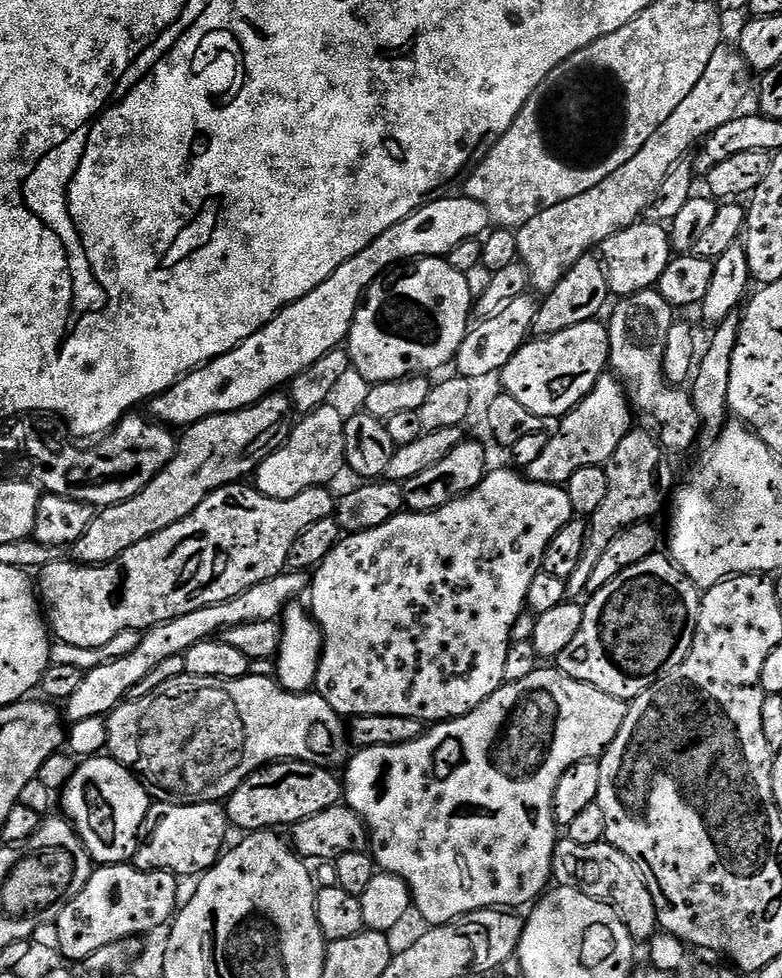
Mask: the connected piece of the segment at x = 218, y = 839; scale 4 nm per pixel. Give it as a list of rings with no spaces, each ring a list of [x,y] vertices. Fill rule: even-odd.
[[[153,803],[148,809],[142,829],[142,839],[134,866],[143,872],[171,872],[177,878],[183,876],[199,877],[216,865],[225,851],[224,839],[230,833],[227,811],[219,803],[214,804],[161,804]]]

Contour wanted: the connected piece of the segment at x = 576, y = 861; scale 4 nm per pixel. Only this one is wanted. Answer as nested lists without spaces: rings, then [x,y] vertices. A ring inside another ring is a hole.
[[[567,838],[559,839],[552,859],[552,875],[559,887],[578,889],[588,897],[612,904],[623,918],[633,941],[648,942],[657,933],[659,924],[653,900],[655,893],[637,864],[616,847],[605,841],[581,846]]]

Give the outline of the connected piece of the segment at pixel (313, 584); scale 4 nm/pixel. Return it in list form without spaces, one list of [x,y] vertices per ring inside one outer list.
[[[493,467],[477,488],[438,510],[433,512],[405,510],[390,518],[390,522],[376,526],[374,530],[345,535],[338,542],[338,546],[334,546],[330,554],[326,554],[319,568],[315,569],[310,580],[310,597],[312,596],[310,611],[312,619],[322,633],[322,651],[314,688],[322,699],[330,702],[330,706],[342,718],[386,714],[425,722],[453,720],[482,706],[482,702],[486,702],[490,694],[494,694],[505,684],[506,654],[513,644],[514,622],[518,622],[518,618],[526,610],[530,582],[534,582],[536,575],[543,569],[546,546],[550,546],[554,534],[558,534],[558,530],[562,530],[562,526],[566,526],[566,522],[574,518],[570,498],[561,485],[534,482],[529,480],[527,475],[513,471]]]

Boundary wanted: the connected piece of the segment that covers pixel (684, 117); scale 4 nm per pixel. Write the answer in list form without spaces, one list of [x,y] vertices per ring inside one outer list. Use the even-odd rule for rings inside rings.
[[[728,42],[722,43],[711,55],[696,92],[684,101],[684,108],[680,108],[680,112],[675,114],[675,119],[672,119],[672,128],[668,128],[668,136],[676,136],[676,140],[672,140],[672,148],[664,149],[664,156],[652,156],[652,152],[648,152],[648,156],[644,156],[644,160],[636,160],[636,164],[626,162],[628,168],[624,166],[624,172],[614,170],[614,174],[610,174],[610,178],[598,182],[598,186],[594,186],[594,190],[590,191],[588,196],[566,198],[566,202],[558,202],[558,206],[550,206],[538,214],[534,214],[534,218],[530,218],[530,222],[522,225],[516,232],[519,263],[523,264],[524,269],[528,272],[529,285],[533,289],[537,288],[535,291],[540,294],[552,292],[554,286],[558,286],[558,282],[562,282],[562,278],[570,270],[570,266],[574,266],[574,262],[578,262],[578,258],[589,255],[593,250],[599,249],[606,238],[637,223],[647,213],[649,204],[656,197],[652,192],[652,184],[662,186],[660,172],[664,172],[664,168],[672,168],[668,165],[668,160],[685,159],[689,155],[688,151],[692,147],[693,151],[708,135],[714,130],[718,130],[718,126],[726,126],[726,122],[741,115],[743,108],[740,107],[743,106],[744,99],[748,96],[748,83],[752,79],[754,80],[754,73],[749,68],[739,47],[732,45],[731,48]]]

